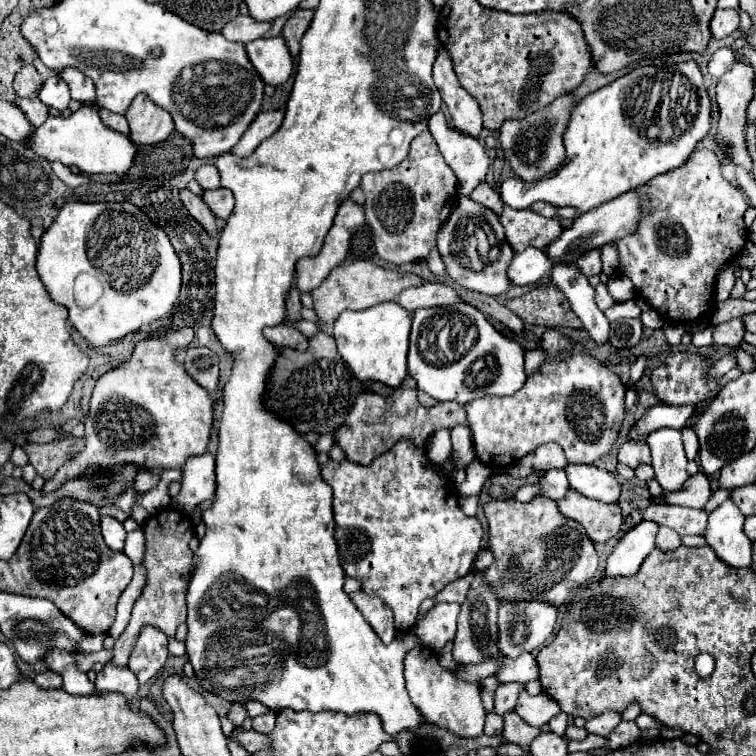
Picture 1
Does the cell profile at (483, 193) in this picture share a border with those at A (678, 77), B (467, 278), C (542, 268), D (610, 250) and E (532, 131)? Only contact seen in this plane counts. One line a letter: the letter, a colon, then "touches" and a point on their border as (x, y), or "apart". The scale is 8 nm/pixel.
A: touches (501, 199)
B: touches (484, 206)
C: apart
D: apart
E: apart

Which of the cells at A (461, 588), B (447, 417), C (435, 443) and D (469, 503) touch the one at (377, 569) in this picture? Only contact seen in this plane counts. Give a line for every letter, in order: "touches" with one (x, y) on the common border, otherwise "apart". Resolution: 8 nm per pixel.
A: touches (450, 582)
B: touches (386, 451)
C: touches (430, 459)
D: touches (462, 510)

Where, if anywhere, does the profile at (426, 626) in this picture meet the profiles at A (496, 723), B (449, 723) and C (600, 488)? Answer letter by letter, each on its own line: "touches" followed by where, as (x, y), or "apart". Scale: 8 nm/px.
A: apart
B: touches (428, 647)
C: apart

